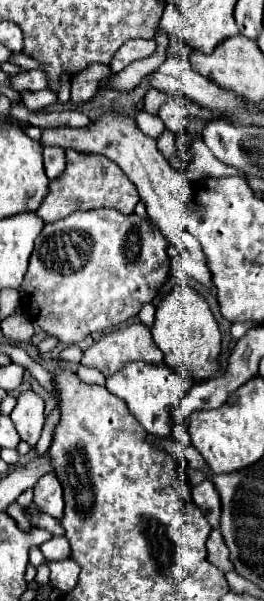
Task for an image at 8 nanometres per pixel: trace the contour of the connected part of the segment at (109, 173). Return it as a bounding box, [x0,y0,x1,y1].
[37,150,139,224]

